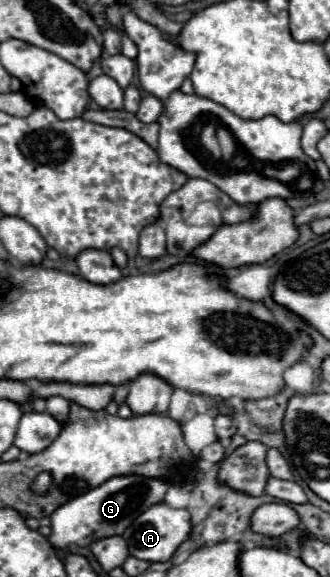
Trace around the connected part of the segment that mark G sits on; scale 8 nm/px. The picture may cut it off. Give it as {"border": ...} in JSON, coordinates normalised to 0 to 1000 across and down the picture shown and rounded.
{"border":[[[433,825],[336,828],[318,839],[294,842],[288,849],[185,873],[148,898],[155,901],[155,925],[142,936],[161,950],[203,950],[209,943],[270,946],[270,943],[312,936],[312,932],[373,929],[385,912],[427,887],[439,887],[464,873],[494,870],[500,853],[506,853],[506,839],[488,839],[488,832],[452,832]]]}

